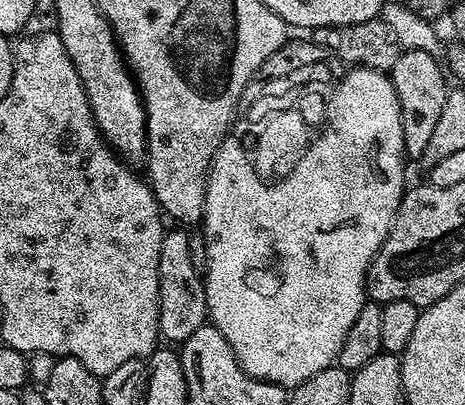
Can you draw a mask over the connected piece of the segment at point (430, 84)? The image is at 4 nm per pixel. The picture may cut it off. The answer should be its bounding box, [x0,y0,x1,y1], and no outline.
[390,48,449,158]

